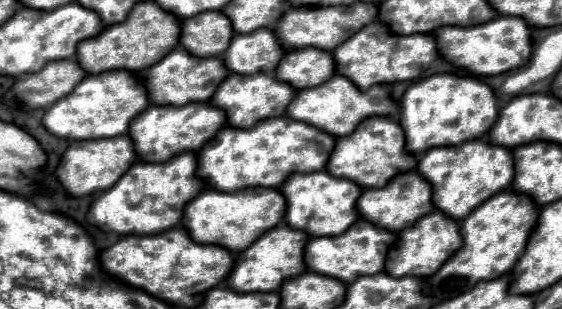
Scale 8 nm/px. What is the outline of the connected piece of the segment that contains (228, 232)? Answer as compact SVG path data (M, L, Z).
M204 189L190 205L186 205L184 227L198 243L212 243L242 253L248 249L266 229L282 223L286 215L286 197L278 189L242 189L238 193L218 193L216 189Z

